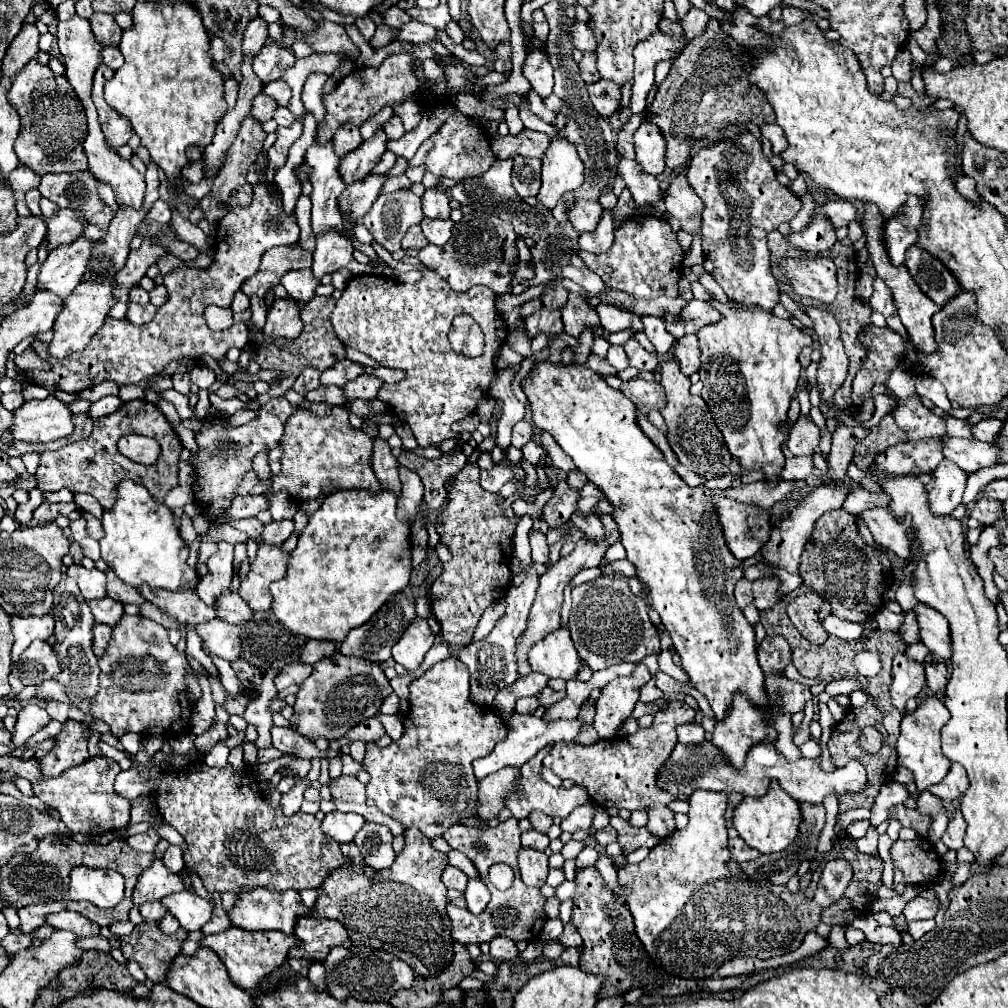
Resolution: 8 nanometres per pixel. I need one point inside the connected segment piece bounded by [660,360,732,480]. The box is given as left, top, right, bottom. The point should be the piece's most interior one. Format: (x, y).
(693, 435)

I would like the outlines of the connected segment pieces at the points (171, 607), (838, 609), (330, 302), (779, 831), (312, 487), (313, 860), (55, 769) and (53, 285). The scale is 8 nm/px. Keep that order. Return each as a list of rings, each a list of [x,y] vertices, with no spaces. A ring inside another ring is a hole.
[[[140,584],[138,590],[142,596],[164,608],[168,614],[172,614],[182,624],[206,624],[216,616],[216,610],[210,606],[204,606],[202,600],[196,594],[190,592],[172,592],[170,590],[152,590],[148,584]]]
[[[844,510],[826,512],[816,520],[814,532],[802,552],[800,576],[804,578],[804,586],[828,598],[834,616],[850,622],[864,622],[876,614],[884,602],[884,592],[894,580],[888,556],[862,540],[856,518]]]
[[[316,296],[316,300],[312,300],[310,304],[304,306],[302,310],[302,320],[304,320],[304,330],[296,340],[276,340],[276,344],[268,344],[264,340],[264,332],[260,328],[254,326],[252,320],[248,320],[248,338],[250,338],[250,346],[252,352],[256,354],[256,362],[260,364],[260,368],[266,370],[280,370],[284,372],[282,380],[276,380],[276,384],[270,386],[270,394],[272,396],[282,396],[294,382],[294,378],[304,370],[304,368],[318,368],[320,372],[328,370],[330,366],[334,366],[334,362],[344,360],[346,358],[346,346],[340,342],[340,338],[332,332],[332,322],[330,322],[330,314],[332,308],[336,306],[336,300],[332,296]],[[280,344],[284,344],[284,348],[280,348]],[[274,388],[274,390],[272,390]]]
[[[772,780],[768,794],[760,798],[744,798],[744,802],[734,812],[732,824],[750,848],[758,850],[760,854],[772,854],[782,852],[784,848],[788,848],[788,844],[792,844],[792,840],[796,840],[800,820],[800,804],[792,796],[788,796],[780,788],[780,784],[776,784],[776,780]]]
[[[336,406],[326,418],[312,416],[304,410],[294,412],[286,422],[280,446],[284,448],[282,472],[274,476],[274,492],[280,492],[284,488],[294,500],[304,502],[316,498],[324,490],[334,488],[368,488],[372,492],[380,490],[380,482],[370,468],[372,438],[366,432],[350,426],[344,406]]]
[[[196,762],[175,771],[163,770],[156,781],[156,808],[164,822],[174,826],[186,840],[186,868],[204,880],[208,892],[252,888],[276,892],[292,888],[300,892],[320,888],[324,878],[344,864],[340,846],[324,836],[320,820],[304,812],[288,818],[282,810],[272,810],[264,802],[250,770],[236,772],[230,764],[226,768],[210,768],[204,762]]]
[[[68,720],[62,732],[56,736],[56,746],[40,760],[42,772],[46,776],[58,776],[64,770],[78,766],[90,758],[88,738],[84,736],[84,726],[80,722]]]
[[[78,236],[72,244],[54,248],[38,274],[40,290],[50,290],[60,298],[68,298],[72,288],[84,278],[94,244],[96,240]]]

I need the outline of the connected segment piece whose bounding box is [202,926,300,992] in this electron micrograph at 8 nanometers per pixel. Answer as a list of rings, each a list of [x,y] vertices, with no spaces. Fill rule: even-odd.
[[[230,926],[228,930],[220,932],[220,934],[210,934],[202,938],[202,946],[212,948],[220,960],[226,964],[228,974],[232,978],[232,982],[236,986],[240,986],[242,990],[258,990],[260,982],[274,972],[276,968],[280,968],[286,960],[288,960],[288,952],[294,946],[300,946],[300,940],[296,940],[296,936],[284,936],[282,932],[276,930],[264,930],[264,932],[248,932],[236,926]],[[264,936],[264,942],[262,942]]]

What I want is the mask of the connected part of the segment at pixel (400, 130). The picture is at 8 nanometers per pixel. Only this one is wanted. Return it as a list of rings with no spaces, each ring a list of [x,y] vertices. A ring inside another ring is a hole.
[[[398,116],[390,118],[390,120],[384,124],[384,132],[386,132],[392,140],[398,140],[398,138],[402,138],[402,136],[406,134],[406,130],[404,130],[404,126],[402,126],[402,120],[400,120]]]

